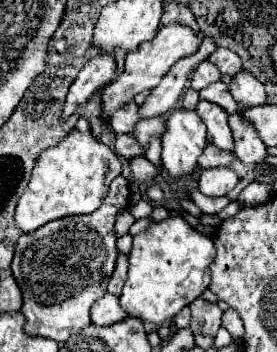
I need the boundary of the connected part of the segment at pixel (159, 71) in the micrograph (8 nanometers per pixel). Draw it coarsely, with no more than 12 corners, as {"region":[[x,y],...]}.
{"region":[[178,23],[126,55],[124,71],[102,89],[112,117],[140,91],[154,89],[198,35]]}

